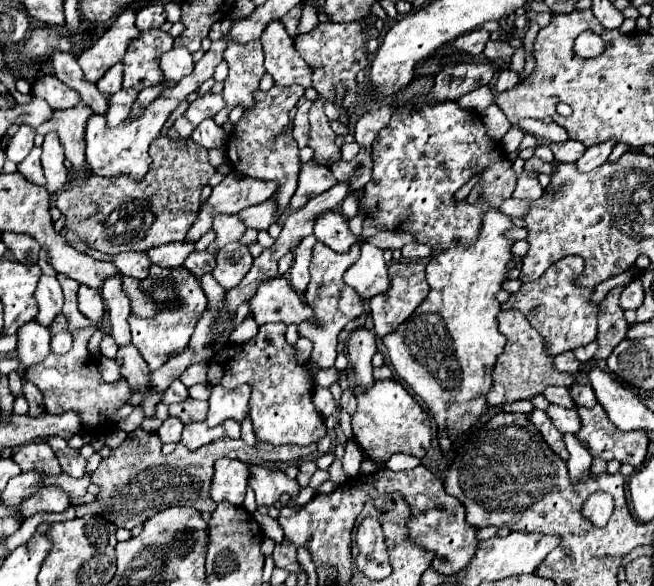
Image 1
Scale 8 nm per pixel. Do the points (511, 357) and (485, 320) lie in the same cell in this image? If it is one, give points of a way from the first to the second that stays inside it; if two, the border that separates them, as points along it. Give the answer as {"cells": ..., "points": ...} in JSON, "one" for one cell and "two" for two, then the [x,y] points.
{"cells":"two","points":[[490,391],[492,387],[492,372],[497,362],[497,357],[503,352],[506,343],[506,337],[499,333],[497,321],[497,315],[504,306]]}

